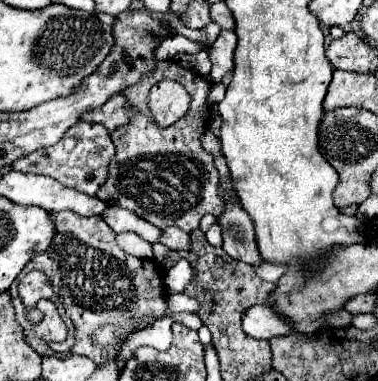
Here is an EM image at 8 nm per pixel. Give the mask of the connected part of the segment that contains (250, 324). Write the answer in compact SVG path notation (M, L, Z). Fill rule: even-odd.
M251 306L251 310L243 314L243 324L245 328L249 328L249 334L253 338L263 340L271 340L275 336L291 332L291 326L269 306Z

